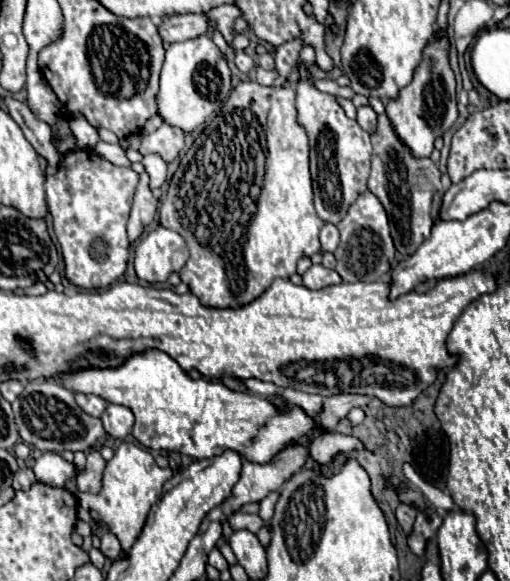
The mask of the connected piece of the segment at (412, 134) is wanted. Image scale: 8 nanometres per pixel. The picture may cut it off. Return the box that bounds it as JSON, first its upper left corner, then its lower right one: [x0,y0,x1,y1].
[385,34,457,158]

